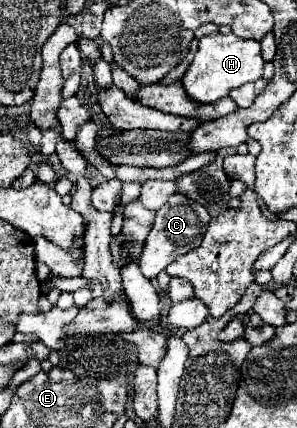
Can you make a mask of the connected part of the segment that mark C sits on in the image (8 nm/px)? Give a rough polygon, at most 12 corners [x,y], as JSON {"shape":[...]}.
{"shape":[[184,194],[156,212],[140,268],[156,278],[200,246],[210,214]]}

